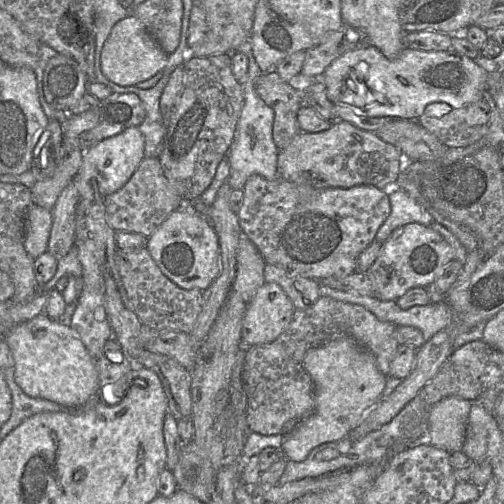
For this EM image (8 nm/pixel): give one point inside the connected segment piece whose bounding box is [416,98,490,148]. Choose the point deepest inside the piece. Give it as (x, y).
(461, 127)

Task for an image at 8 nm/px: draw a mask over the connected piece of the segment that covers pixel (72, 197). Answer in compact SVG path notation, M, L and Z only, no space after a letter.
M73 182L60 193L51 212L52 229L47 251L58 260L64 257L75 243L75 208L79 200L78 190Z

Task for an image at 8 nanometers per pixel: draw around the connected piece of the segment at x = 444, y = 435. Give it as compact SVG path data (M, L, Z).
M449 396L430 407L428 432L430 445L452 453L461 451L466 439L472 402Z

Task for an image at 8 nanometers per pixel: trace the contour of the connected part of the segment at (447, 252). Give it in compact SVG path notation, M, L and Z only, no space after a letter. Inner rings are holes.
M409 223L395 229L382 243L377 258L365 273L372 282L373 296L395 301L412 288L426 288L454 258L454 249L438 232L420 223Z

